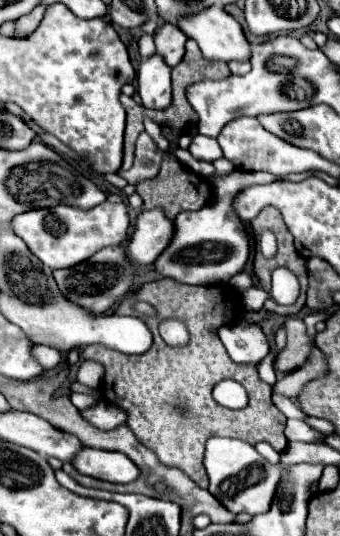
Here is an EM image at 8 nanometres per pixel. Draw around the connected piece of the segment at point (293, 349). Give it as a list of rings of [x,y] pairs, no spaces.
[[[289,317],[285,322],[285,331],[286,346],[274,360],[274,368],[278,372],[300,368],[310,354],[310,340],[306,336],[306,326],[302,319]]]

